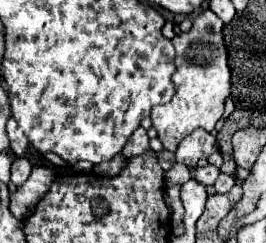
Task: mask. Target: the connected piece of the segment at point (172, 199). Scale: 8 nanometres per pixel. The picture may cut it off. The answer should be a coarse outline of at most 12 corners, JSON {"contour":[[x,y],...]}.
{"contour":[[180,187],[166,189],[166,203],[172,221],[182,225],[184,207],[180,201]]}

